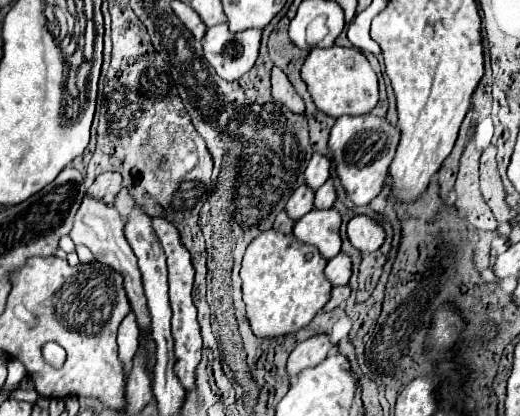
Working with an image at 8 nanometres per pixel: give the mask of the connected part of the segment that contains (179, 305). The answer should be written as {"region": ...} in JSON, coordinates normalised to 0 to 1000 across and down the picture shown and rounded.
{"region":[[[294,526],[294,550],[317,599],[321,613],[321,642],[325,642],[325,714],[329,714],[329,743],[333,743],[333,815],[337,815],[337,897],[356,935],[375,930],[375,882],[387,863],[387,800],[383,800],[383,776],[379,776],[379,743],[367,724],[367,695],[371,695],[371,637],[367,637],[367,613],[352,594],[340,550],[313,526]]]}

